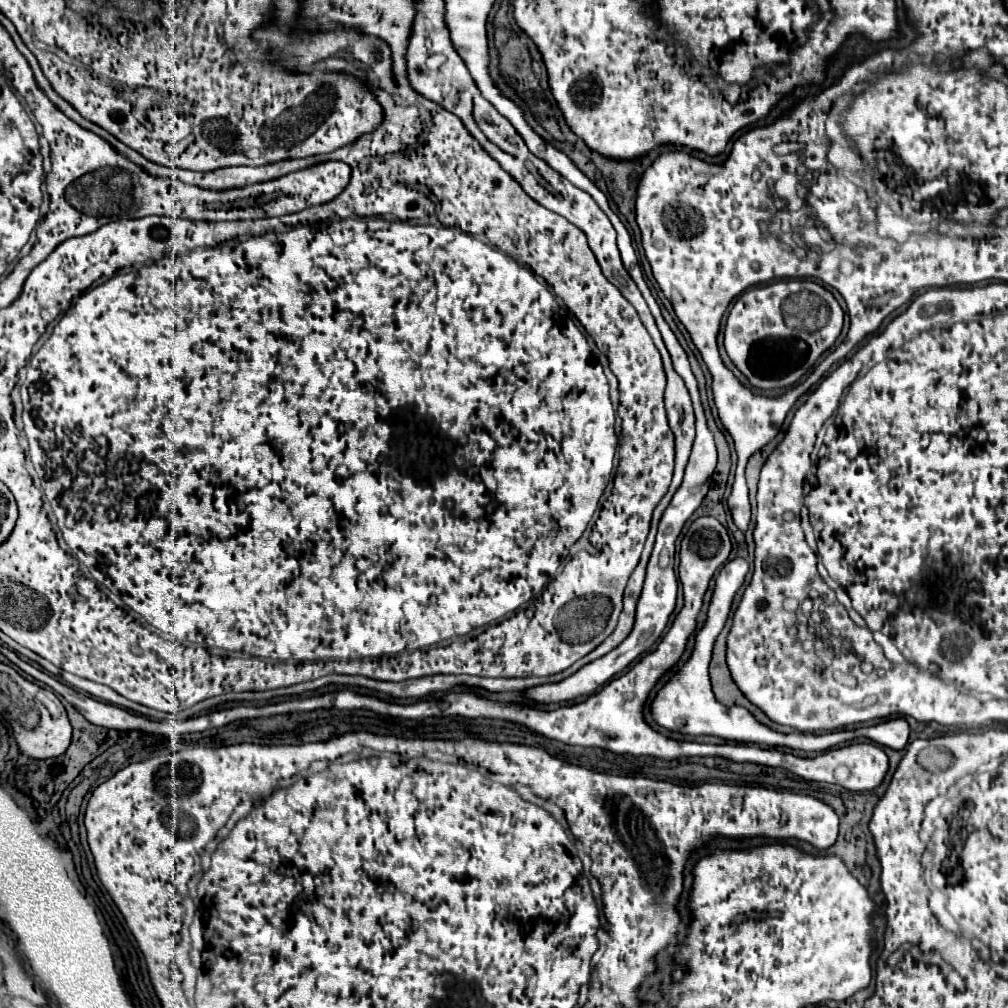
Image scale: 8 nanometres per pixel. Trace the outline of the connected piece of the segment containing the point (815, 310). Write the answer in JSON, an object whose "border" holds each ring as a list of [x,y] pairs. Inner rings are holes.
{"border":[[[778,280],[750,288],[736,300],[726,320],[724,348],[752,386],[762,390],[790,388],[834,346],[842,322],[840,304],[824,286],[812,280]]]}

